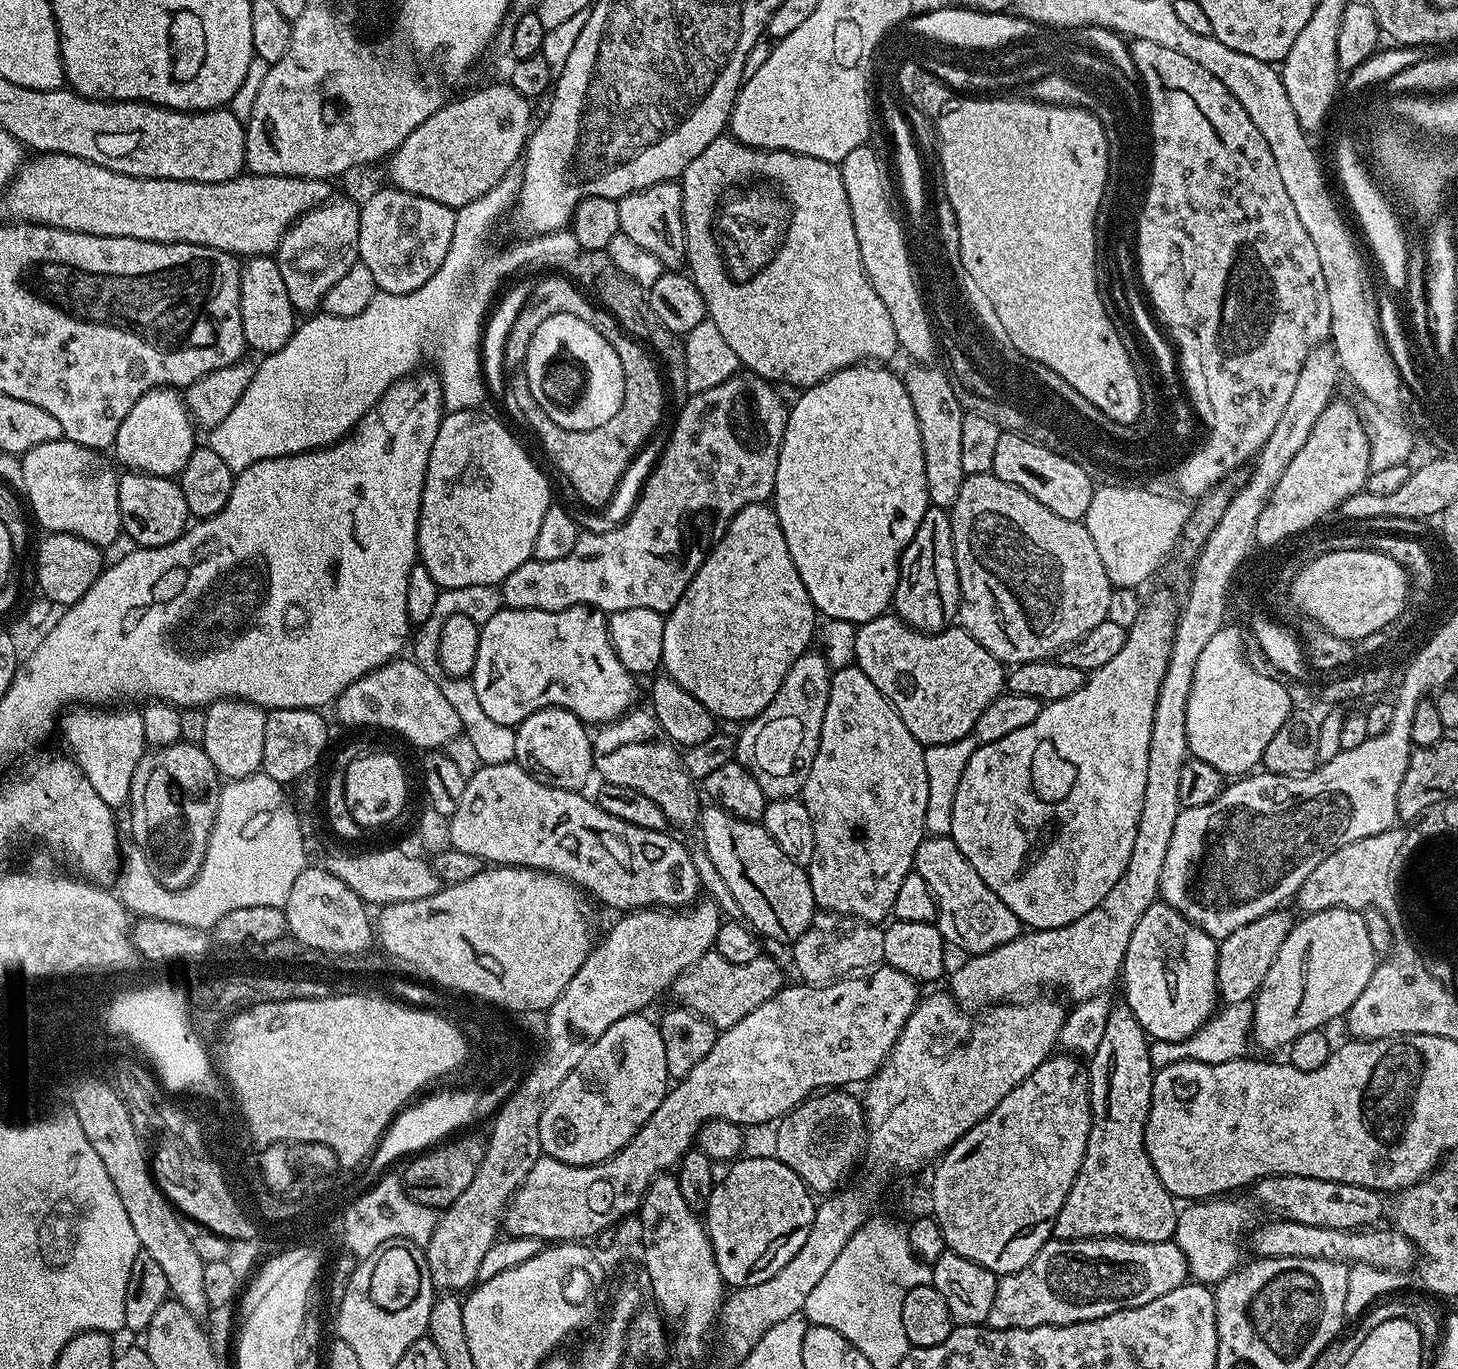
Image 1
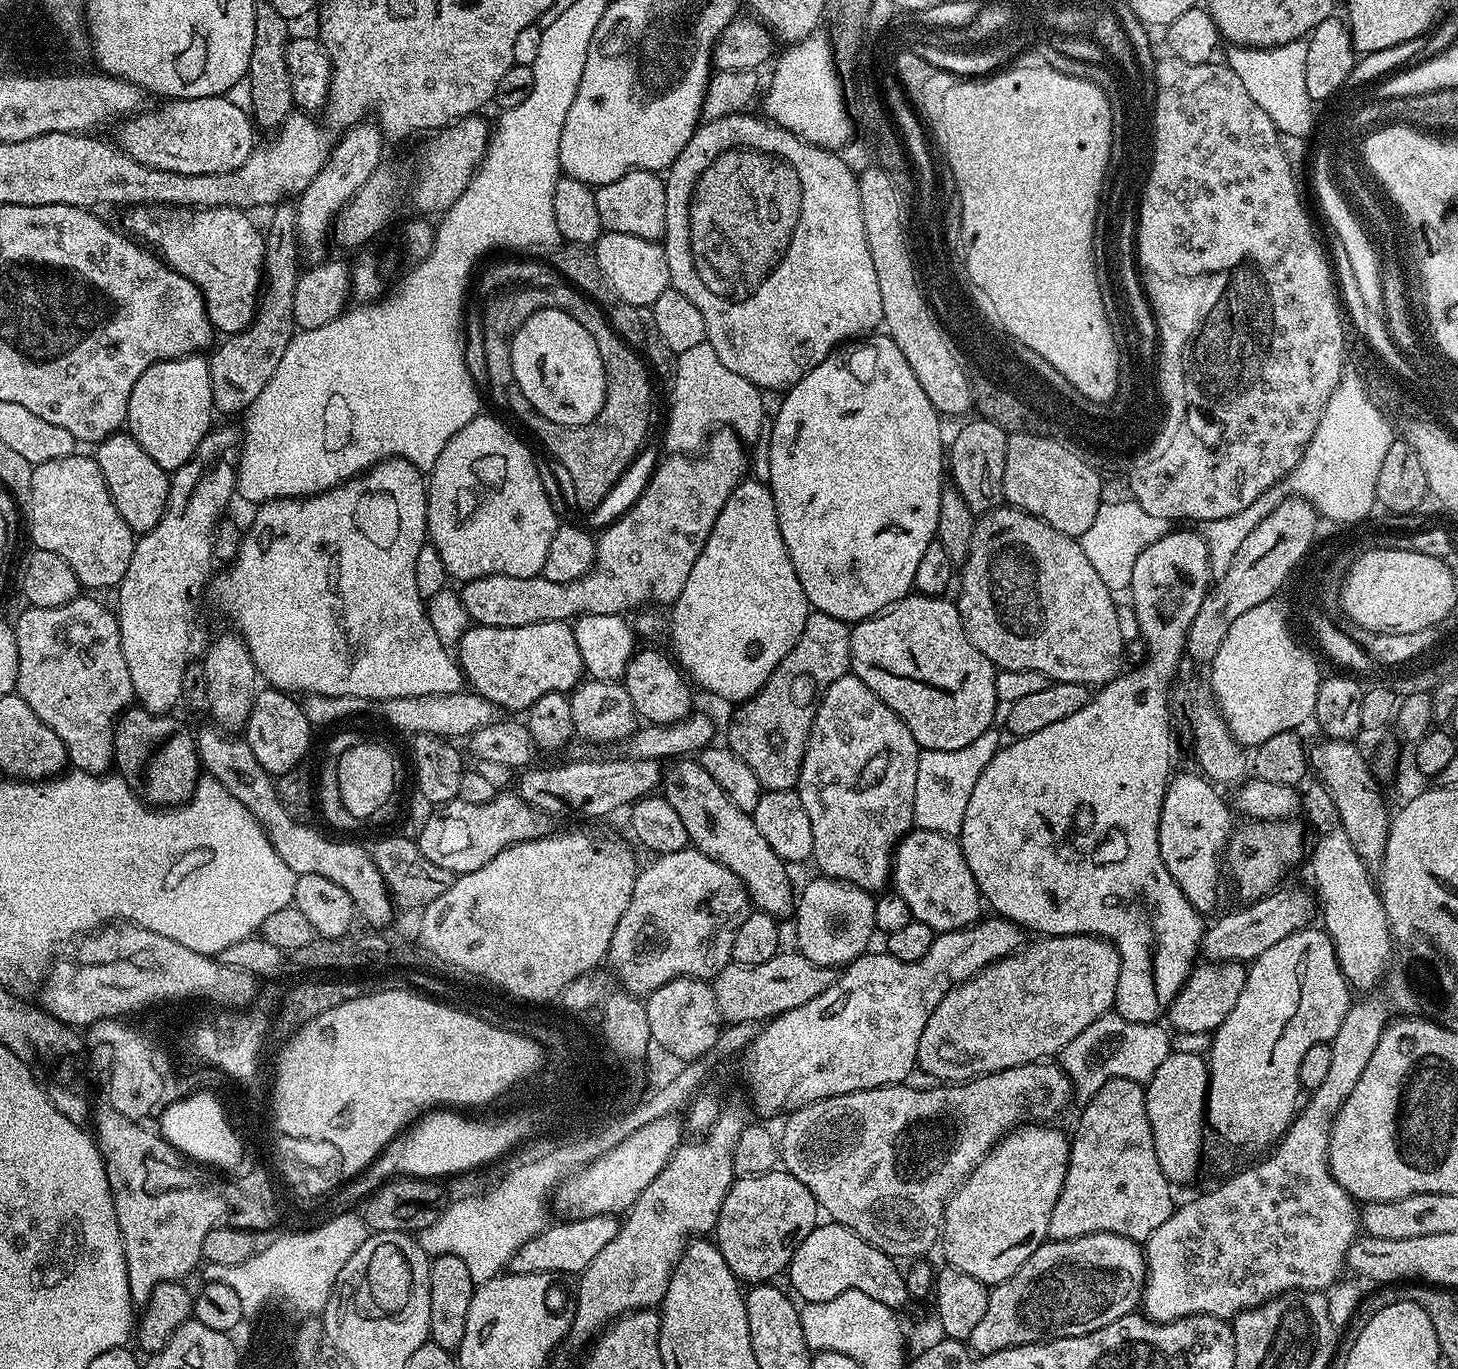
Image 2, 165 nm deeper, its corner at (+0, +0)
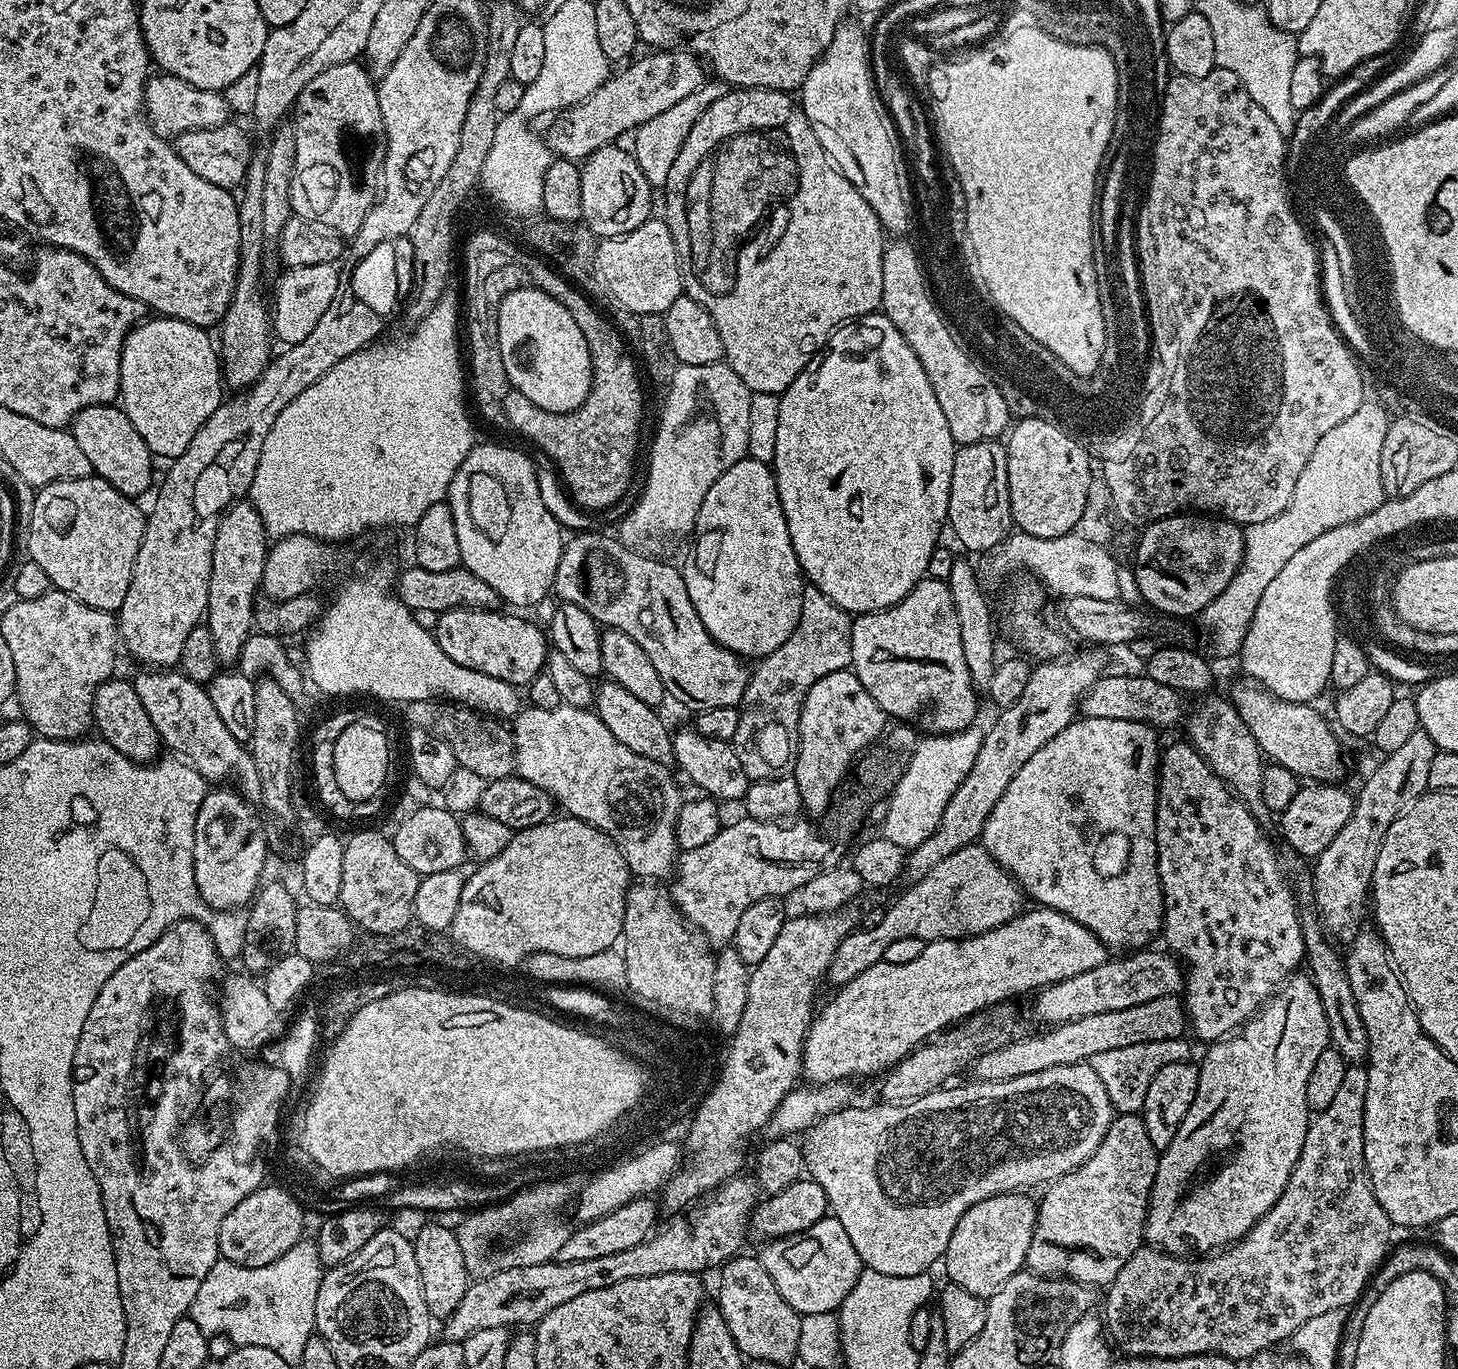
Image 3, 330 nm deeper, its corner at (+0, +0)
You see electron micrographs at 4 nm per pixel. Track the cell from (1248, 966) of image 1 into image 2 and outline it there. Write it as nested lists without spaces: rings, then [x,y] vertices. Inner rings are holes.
[[[1217,960],[1193,967],[1188,981],[1168,1007],[1166,1020],[1176,1027],[1173,1029],[1177,1033],[1215,1032],[1218,1026],[1222,1026],[1222,1022],[1226,1022],[1226,1014],[1238,1006],[1238,994],[1242,994],[1242,986],[1246,986],[1247,977],[1248,969],[1239,960]]]

